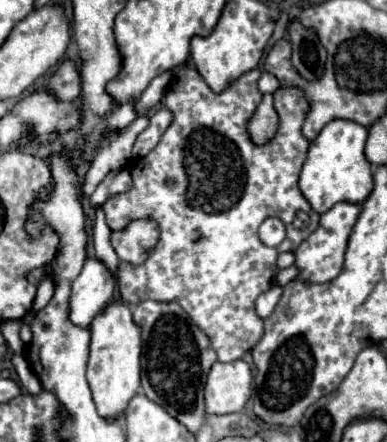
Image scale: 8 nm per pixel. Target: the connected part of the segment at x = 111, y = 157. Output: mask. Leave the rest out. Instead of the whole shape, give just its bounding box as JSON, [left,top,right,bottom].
[81,115,149,197]

